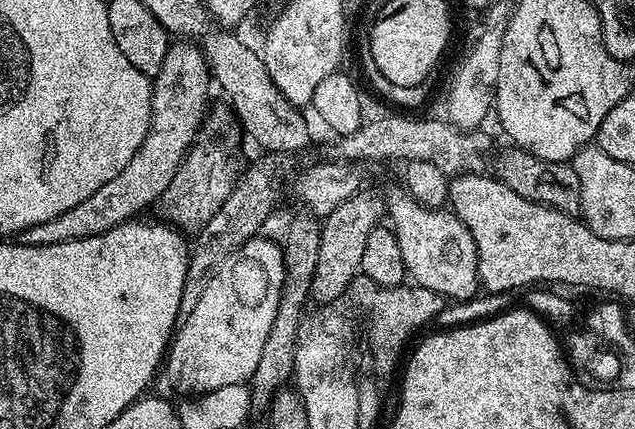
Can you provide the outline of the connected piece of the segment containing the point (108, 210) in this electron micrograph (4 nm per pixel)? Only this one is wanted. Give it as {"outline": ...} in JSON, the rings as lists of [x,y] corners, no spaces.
{"outline":[[[177,41],[173,44],[170,44],[167,48],[165,61],[162,62],[161,69],[158,71],[157,75],[154,76],[152,82],[150,109],[151,124],[149,125],[149,129],[147,131],[144,131],[143,133],[143,140],[141,141],[141,145],[137,149],[137,153],[133,157],[129,157],[129,165],[125,165],[125,169],[121,169],[121,173],[117,173],[117,177],[113,177],[105,185],[101,185],[101,189],[97,189],[97,193],[93,193],[92,195],[87,197],[85,201],[81,203],[81,205],[75,205],[73,209],[67,209],[65,213],[58,215],[57,217],[53,217],[53,221],[41,221],[41,225],[33,225],[28,231],[22,232],[21,239],[22,242],[26,244],[26,246],[44,247],[45,245],[57,245],[58,243],[68,243],[69,241],[73,241],[74,239],[84,239],[85,237],[100,235],[101,233],[105,233],[109,229],[113,229],[117,225],[121,225],[122,223],[134,220],[136,216],[138,216],[135,214],[137,214],[138,211],[145,210],[146,207],[150,205],[150,203],[151,206],[158,204],[159,199],[165,193],[165,189],[169,189],[169,181],[173,181],[176,169],[183,164],[183,156],[191,150],[193,144],[196,142],[197,136],[200,134],[200,132],[198,133],[199,126],[201,126],[203,123],[203,109],[209,95],[209,85],[211,86],[210,67],[207,66],[207,60],[204,52],[198,46],[196,48],[195,46],[189,45],[187,43],[190,42]]]}

